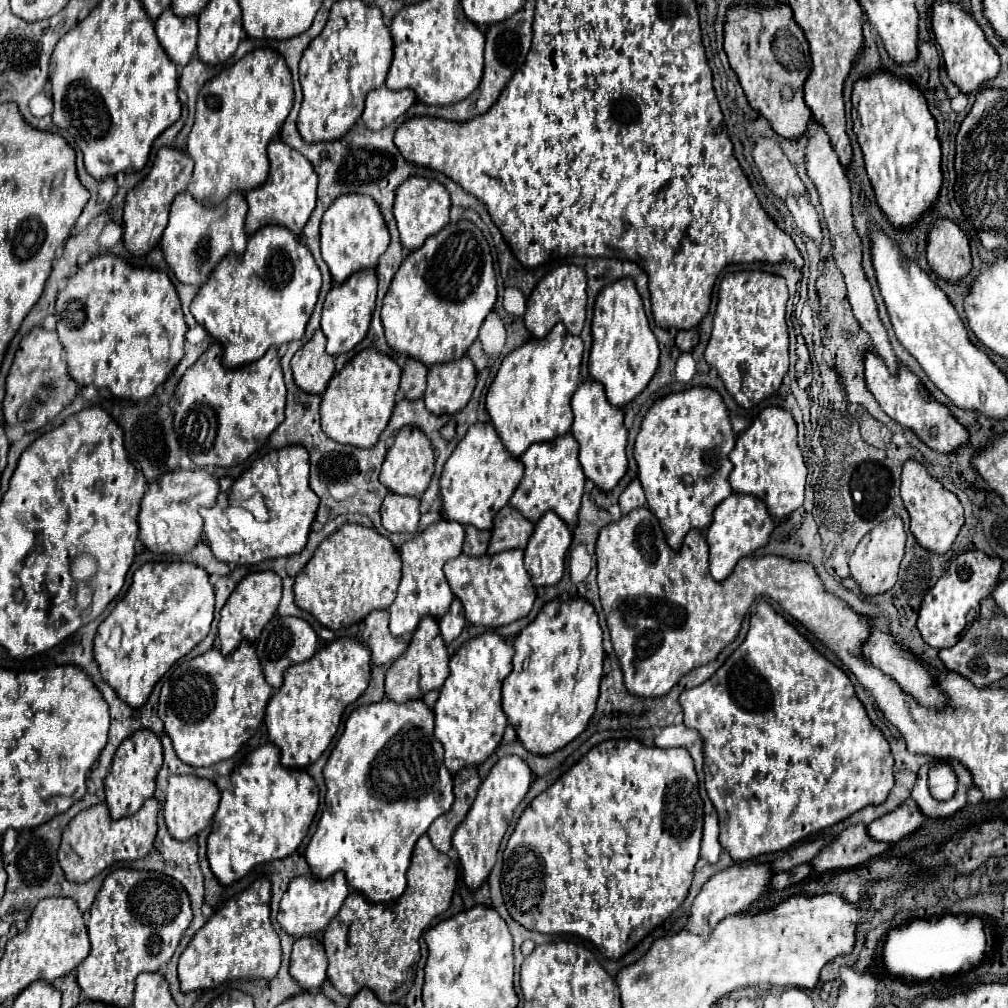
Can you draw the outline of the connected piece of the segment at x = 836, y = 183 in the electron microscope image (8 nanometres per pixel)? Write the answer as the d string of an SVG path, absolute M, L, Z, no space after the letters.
M811 119L807 125L807 149L805 149L805 167L807 167L807 175L813 181L813 185L817 187L821 205L823 205L823 215L827 221L827 229L829 229L829 239L831 239L831 251L833 251L833 259L835 265L839 267L839 271L845 277L845 285L847 285L847 293L849 293L849 301L853 307L853 313L857 317L857 321L861 323L861 327L869 333L869 341L875 347L875 353L879 353L883 357L883 361L887 363L887 367L891 371L897 369L897 357L889 345L887 339L887 331L879 319L877 313L877 305L871 293L871 285L865 277L865 271L861 267L861 257L863 257L863 247L861 247L861 239L853 227L853 217L851 217L851 189L849 189L849 181L845 177L843 165L827 137L827 133L823 131L821 123Z

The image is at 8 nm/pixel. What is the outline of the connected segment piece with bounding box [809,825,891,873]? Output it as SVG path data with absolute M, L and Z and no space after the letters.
M853 825L839 833L837 839L829 843L825 849L821 849L821 853L809 863L819 873L835 869L853 869L889 847L889 843L877 843L869 839L865 825Z

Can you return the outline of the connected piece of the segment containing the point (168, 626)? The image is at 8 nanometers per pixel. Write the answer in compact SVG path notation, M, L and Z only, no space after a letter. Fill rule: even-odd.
M145 563L135 571L125 597L97 629L93 655L101 677L113 687L121 701L133 709L141 707L171 665L207 637L213 609L215 591L205 569L195 563ZM115 625L123 629L123 639L119 649L109 649L107 639Z

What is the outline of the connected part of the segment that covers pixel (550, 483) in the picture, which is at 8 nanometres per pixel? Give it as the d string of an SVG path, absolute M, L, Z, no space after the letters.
M571 433L561 435L553 441L533 443L521 457L525 465L525 475L515 489L509 505L521 509L521 513L525 513L525 517L529 517L529 521L533 523L537 523L541 515L551 509L573 529L577 525L577 513L585 487L585 473L577 459L577 449L579 445Z

